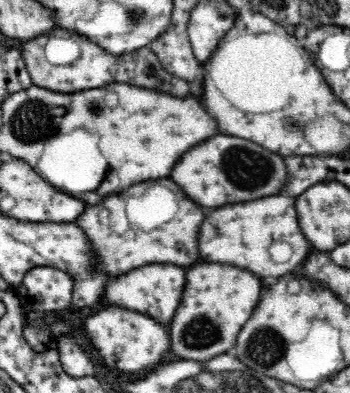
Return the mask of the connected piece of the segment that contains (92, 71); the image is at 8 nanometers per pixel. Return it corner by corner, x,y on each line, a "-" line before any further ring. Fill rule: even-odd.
59,28
59,37
63,37
65,41
69,37
75,40
77,43
77,53
79,53
79,59
75,61
69,61
69,63
53,63
53,61
47,61
47,45
49,45
49,39
53,37
55,31
46,31
40,36
31,38
21,42
20,52
25,62
25,69
31,75
31,82
37,87
43,89
50,89
51,91
57,91
59,93
73,93
86,89
95,89
95,87
103,87
103,85
109,85
115,81
113,73
115,73
115,59
111,53
107,53
105,49
101,49
99,45
95,43
89,43
85,39
81,39
78,33
73,30

